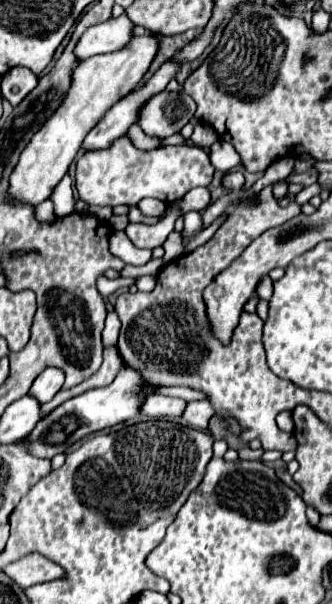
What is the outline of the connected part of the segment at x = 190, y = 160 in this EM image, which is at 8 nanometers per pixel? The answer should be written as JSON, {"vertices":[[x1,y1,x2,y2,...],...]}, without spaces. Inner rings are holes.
{"vertices":[[125,134,105,150,87,150,77,160,75,188,81,200,99,206,135,206,141,198,157,198,163,202,175,202,183,198,191,188,207,186,213,178,209,154,199,146,182,144,159,146,155,150,139,150]]}

